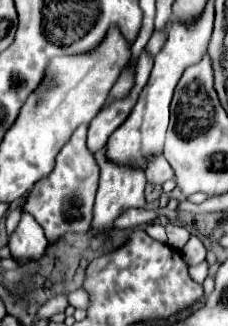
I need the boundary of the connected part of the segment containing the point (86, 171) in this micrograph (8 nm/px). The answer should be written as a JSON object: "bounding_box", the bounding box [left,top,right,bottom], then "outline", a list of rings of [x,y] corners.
{"bounding_box":[23,123,99,245],"outline":[[[83,123],[75,129],[69,143],[65,143],[65,147],[59,151],[53,171],[45,179],[35,183],[23,209],[33,213],[37,223],[43,227],[49,245],[57,243],[65,233],[87,233],[93,221],[93,201],[95,201],[99,175],[93,153],[87,149],[85,143],[87,127],[89,125]]]}

